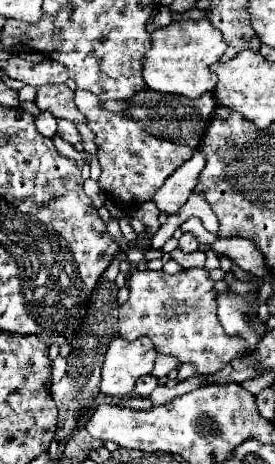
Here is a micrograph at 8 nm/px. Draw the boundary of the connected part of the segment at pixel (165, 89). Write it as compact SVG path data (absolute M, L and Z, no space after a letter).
M207 17L199 21L171 21L167 27L155 29L151 33L151 49L145 53L145 63L141 67L143 81L149 89L159 93L175 93L189 99L199 99L199 95L215 89L215 75L209 65L217 63L225 53L227 45L221 33L211 25Z

